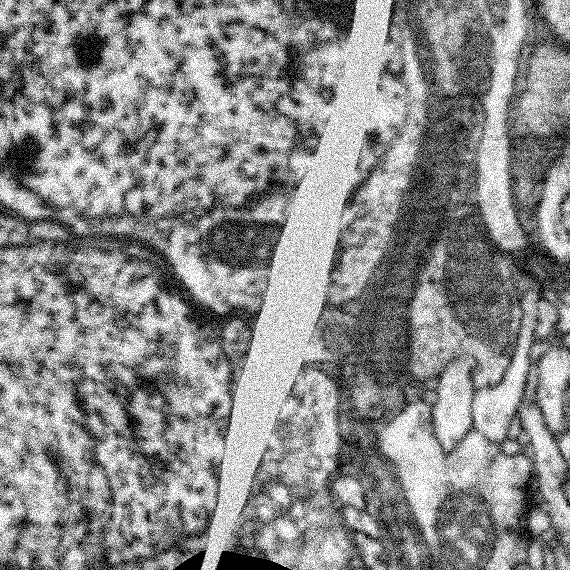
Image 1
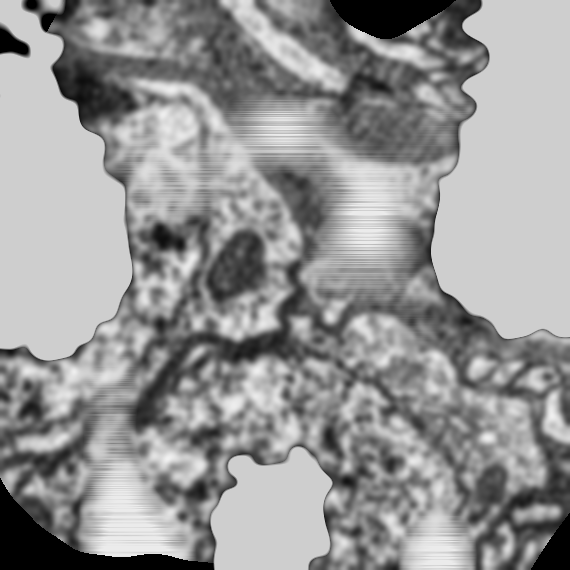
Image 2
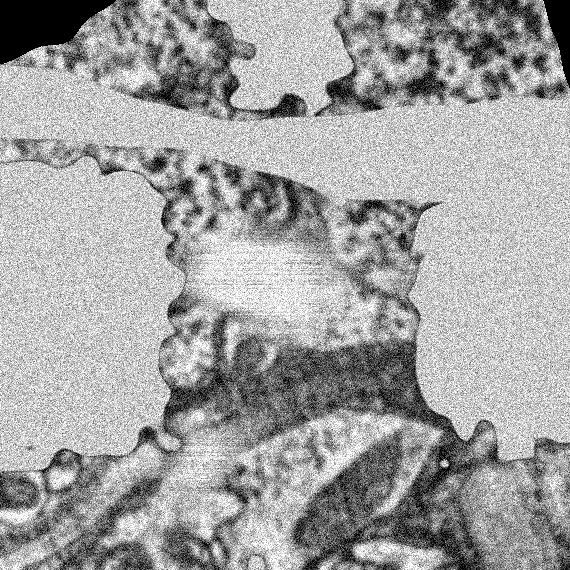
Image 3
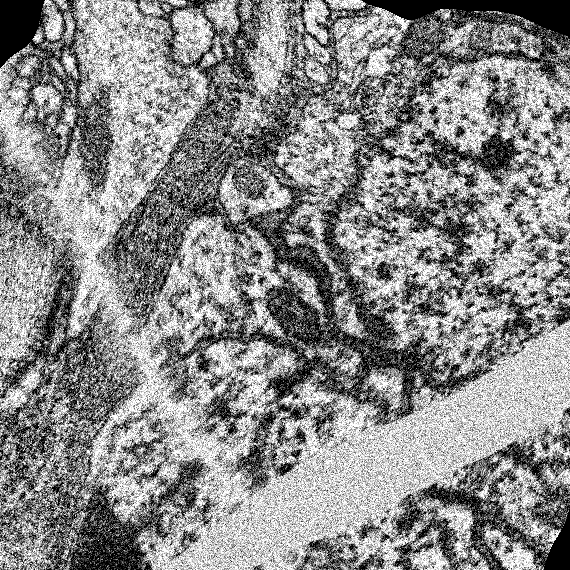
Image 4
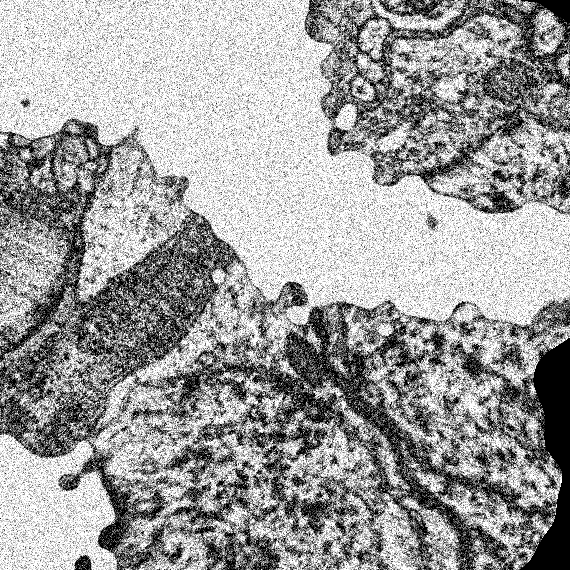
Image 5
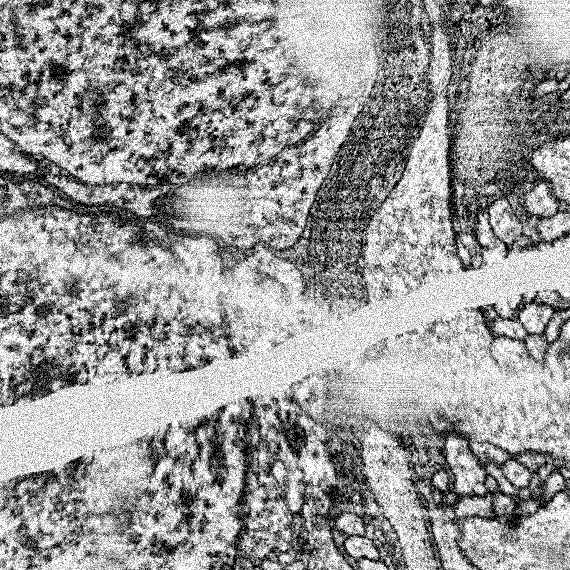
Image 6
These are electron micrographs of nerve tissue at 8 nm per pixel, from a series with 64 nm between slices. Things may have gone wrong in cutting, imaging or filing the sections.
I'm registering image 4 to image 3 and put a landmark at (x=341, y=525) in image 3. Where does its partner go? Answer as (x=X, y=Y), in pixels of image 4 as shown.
(x=88, y=120)

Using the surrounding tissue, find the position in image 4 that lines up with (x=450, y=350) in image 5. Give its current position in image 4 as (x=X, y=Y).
(x=472, y=284)

